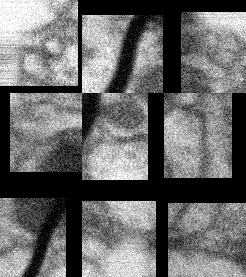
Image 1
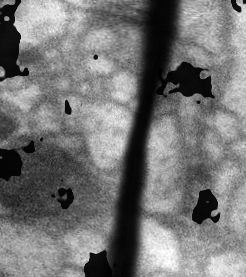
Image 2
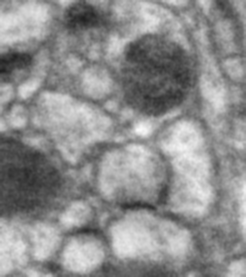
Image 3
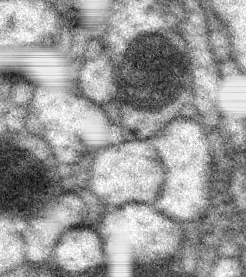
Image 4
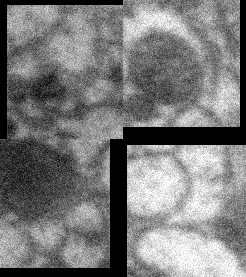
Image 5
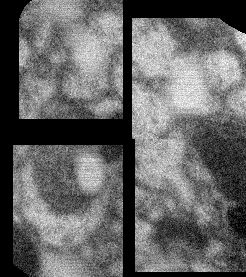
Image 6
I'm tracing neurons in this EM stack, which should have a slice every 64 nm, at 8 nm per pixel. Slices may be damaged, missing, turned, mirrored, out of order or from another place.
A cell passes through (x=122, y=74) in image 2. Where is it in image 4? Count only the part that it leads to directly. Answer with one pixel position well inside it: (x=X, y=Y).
(x=98, y=81)

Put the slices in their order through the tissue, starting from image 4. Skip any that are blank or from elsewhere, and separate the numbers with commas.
4, 3, 2, 6, 5, 1

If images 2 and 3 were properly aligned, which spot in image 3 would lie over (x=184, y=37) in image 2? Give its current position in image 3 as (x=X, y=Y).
(x=222, y=42)

